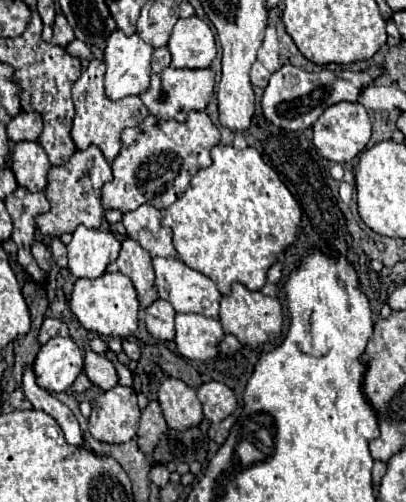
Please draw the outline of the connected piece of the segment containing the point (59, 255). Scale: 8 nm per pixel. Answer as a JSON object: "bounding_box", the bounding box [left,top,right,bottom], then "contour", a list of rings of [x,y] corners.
{"bounding_box":[50,238,68,268],"contour":[[[52,238],[50,250],[52,250],[52,258],[54,258],[54,262],[56,262],[58,266],[66,268],[66,262],[68,262],[68,260],[66,260],[66,246],[62,244],[60,238]]]}

